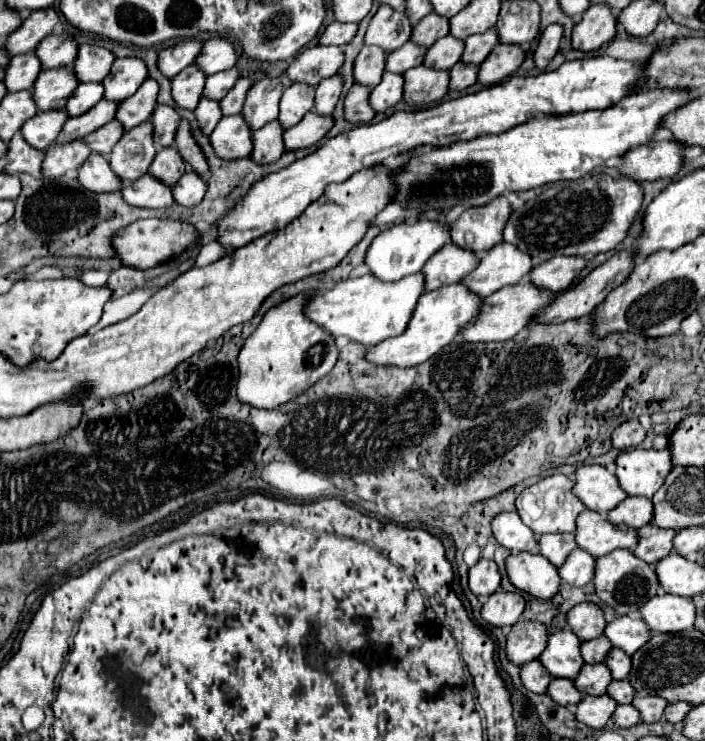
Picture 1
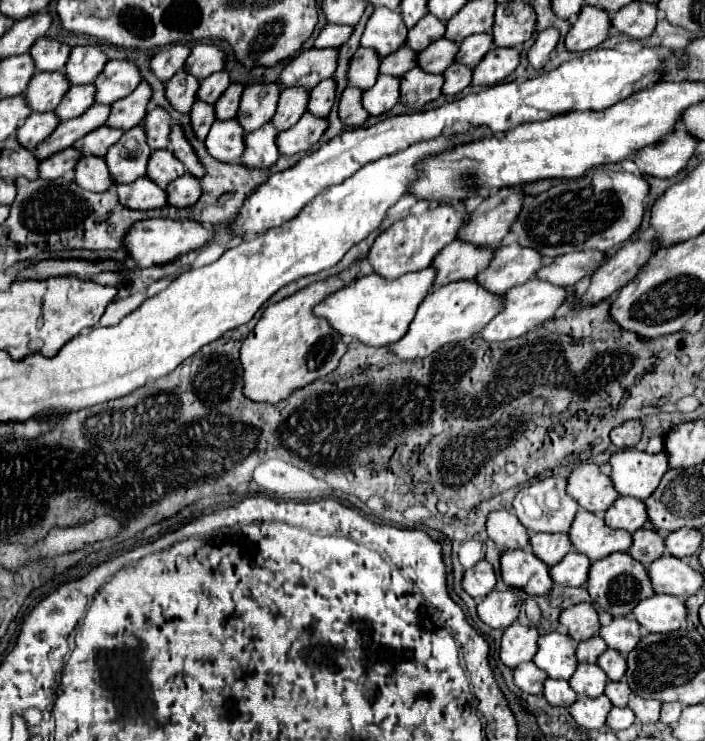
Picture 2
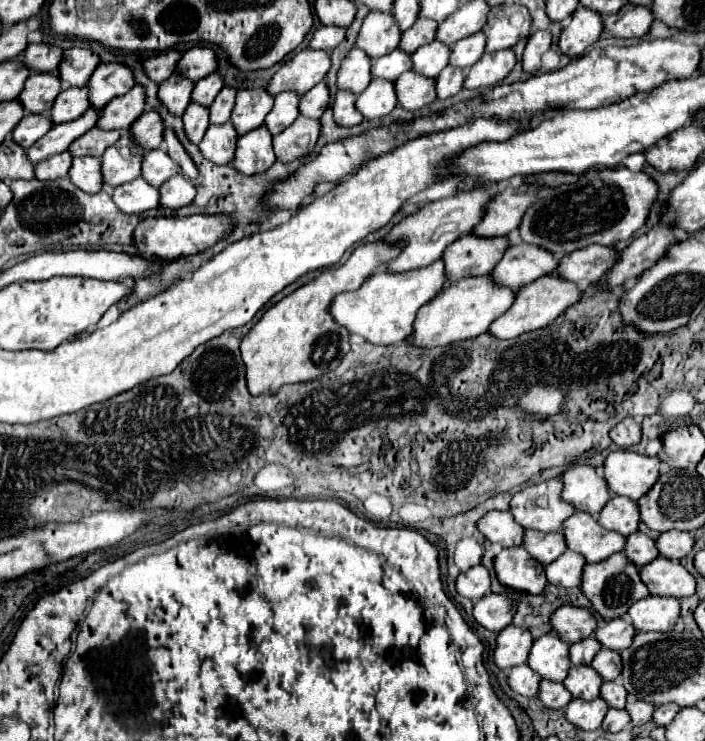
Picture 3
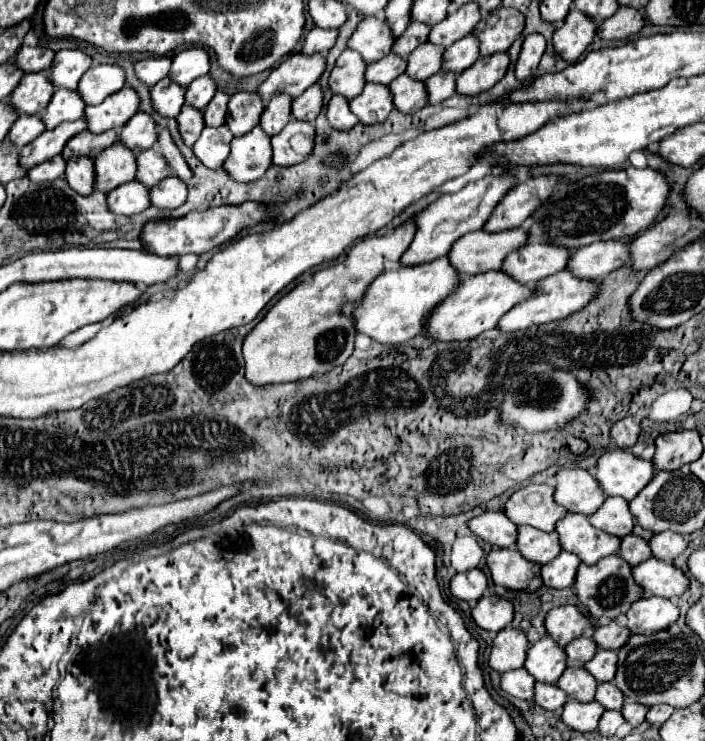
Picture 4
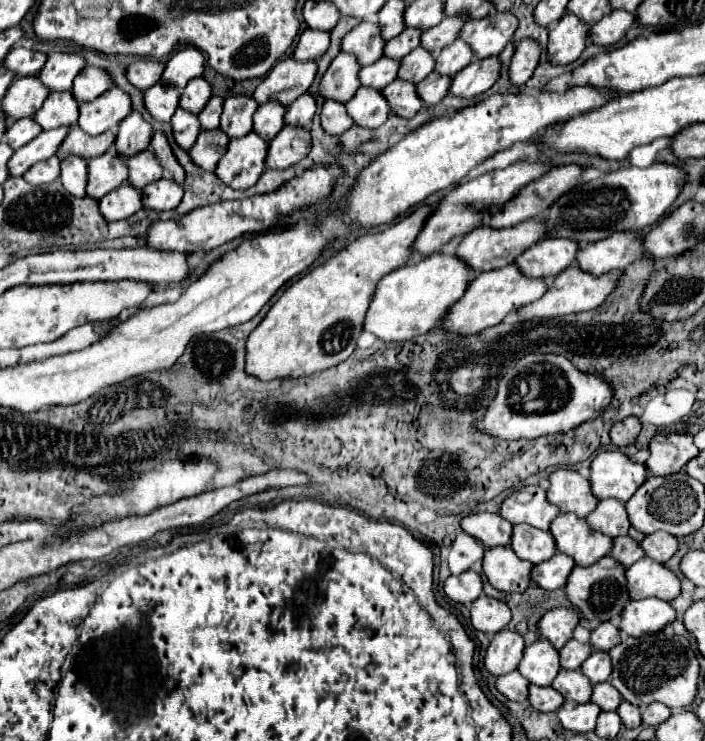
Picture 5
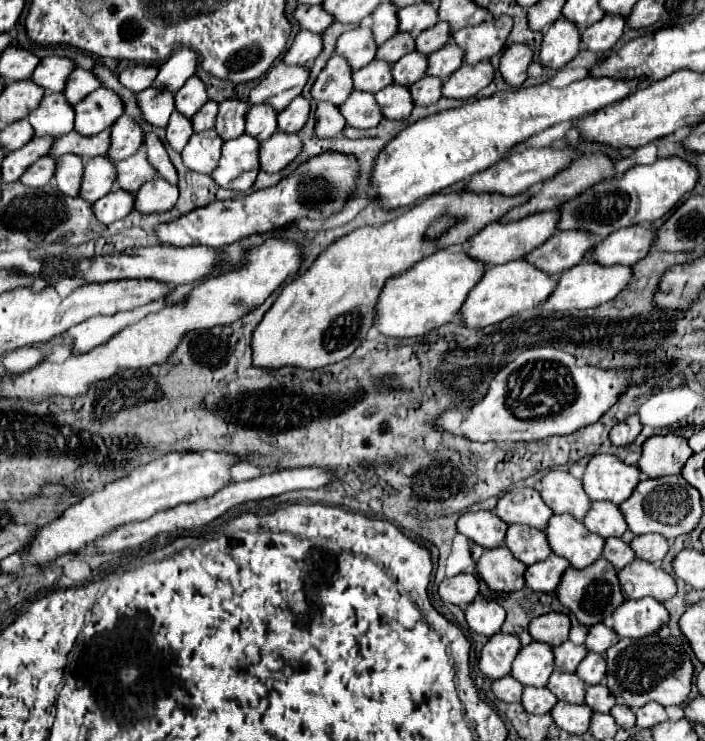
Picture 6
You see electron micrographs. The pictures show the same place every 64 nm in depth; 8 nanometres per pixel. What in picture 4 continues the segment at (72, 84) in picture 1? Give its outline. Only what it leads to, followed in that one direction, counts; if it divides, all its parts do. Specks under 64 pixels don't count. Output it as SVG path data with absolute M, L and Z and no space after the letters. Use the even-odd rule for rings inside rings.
M24 74L10 96L10 106L16 108L18 114L40 116L40 112L48 106L52 92L54 88L48 84L48 78L44 74Z

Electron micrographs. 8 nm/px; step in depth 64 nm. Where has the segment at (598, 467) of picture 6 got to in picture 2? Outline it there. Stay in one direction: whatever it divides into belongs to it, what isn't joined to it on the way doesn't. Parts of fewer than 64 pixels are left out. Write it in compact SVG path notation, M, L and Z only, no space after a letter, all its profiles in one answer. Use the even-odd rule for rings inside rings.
M620 450L610 456L610 480L620 496L646 500L668 470L664 452L648 454L638 450Z

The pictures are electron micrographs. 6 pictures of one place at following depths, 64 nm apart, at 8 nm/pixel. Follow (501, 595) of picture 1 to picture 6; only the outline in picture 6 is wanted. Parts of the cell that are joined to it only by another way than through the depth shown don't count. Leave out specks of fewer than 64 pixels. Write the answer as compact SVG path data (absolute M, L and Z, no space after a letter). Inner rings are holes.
M480 594L474 598L474 602L466 608L466 622L470 626L470 630L482 634L482 636L492 636L496 632L500 632L500 626L506 620L506 612L504 608L494 602L494 600L486 600Z

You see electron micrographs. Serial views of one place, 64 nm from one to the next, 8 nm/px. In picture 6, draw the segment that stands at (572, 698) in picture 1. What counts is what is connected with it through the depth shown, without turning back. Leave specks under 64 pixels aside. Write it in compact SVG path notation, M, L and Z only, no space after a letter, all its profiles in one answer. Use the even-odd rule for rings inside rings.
M524 688L522 692L522 708L528 714L548 714L556 702L556 696L548 688Z

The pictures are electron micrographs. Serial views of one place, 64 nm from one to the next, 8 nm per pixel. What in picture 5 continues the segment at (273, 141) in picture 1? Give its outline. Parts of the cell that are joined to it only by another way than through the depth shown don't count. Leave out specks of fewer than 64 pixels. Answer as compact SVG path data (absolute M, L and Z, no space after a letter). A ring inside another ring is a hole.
M254 132L248 136L230 140L224 156L216 166L216 176L234 190L246 190L264 172L266 140L260 140Z

